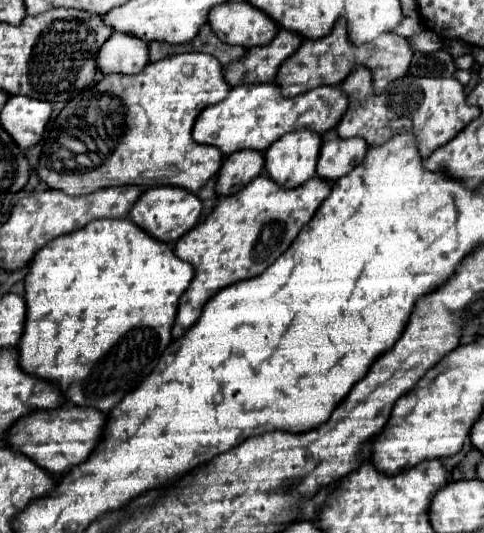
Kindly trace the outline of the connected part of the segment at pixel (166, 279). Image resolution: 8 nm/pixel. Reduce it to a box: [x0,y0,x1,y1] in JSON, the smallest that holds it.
[19,218,195,412]

